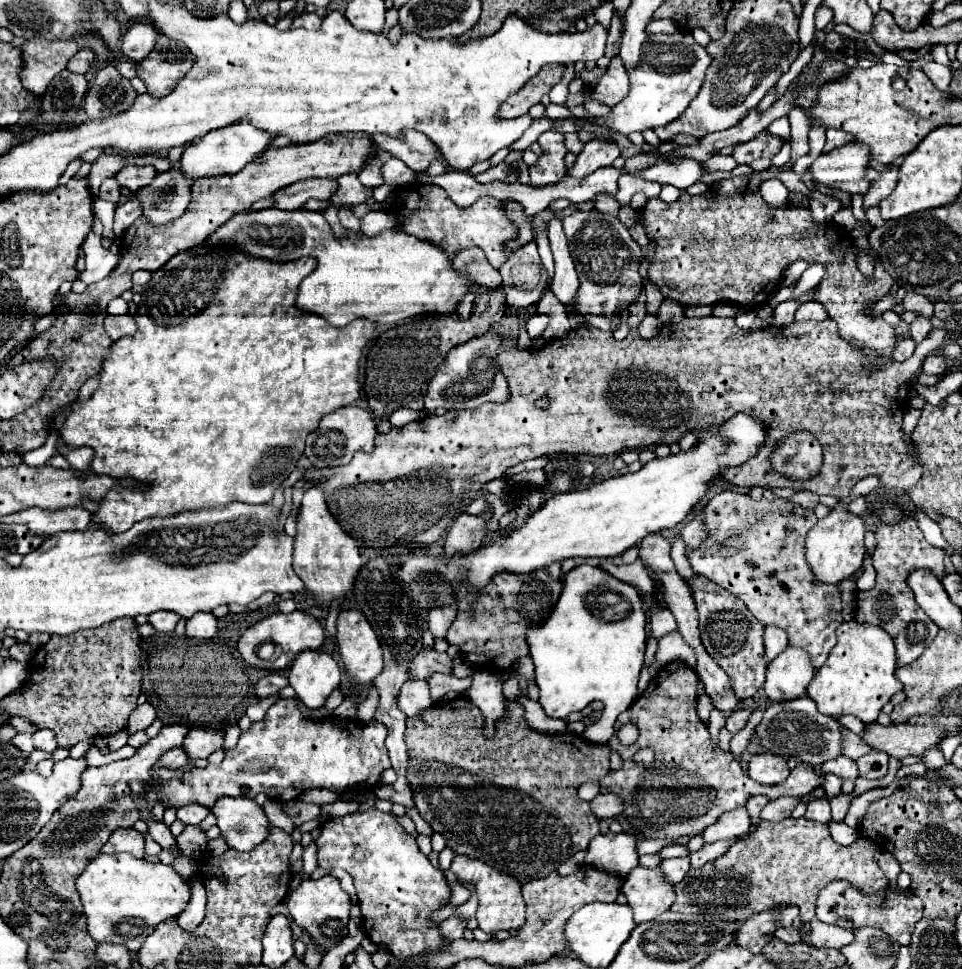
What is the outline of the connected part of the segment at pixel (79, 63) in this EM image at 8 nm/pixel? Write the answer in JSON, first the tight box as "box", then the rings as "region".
{"box":[68,46,94,74],"region":[[[86,46],[86,48],[80,48],[68,62],[68,70],[70,72],[76,72],[76,74],[86,74],[90,70],[94,62],[94,52]]]}

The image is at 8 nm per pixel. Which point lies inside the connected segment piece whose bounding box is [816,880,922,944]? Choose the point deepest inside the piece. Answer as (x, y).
(839, 904)

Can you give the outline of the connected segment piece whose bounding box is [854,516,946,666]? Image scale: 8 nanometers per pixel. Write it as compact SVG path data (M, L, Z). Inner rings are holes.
M904 516L898 524L880 524L876 528L876 548L872 554L872 564L876 568L876 586L866 592L856 594L856 622L870 622L880 628L884 628L890 636L894 636L896 644L896 658L898 664L910 664L914 662L926 646L936 638L938 626L920 610L920 606L914 600L914 594L908 586L908 572L914 572L916 568L926 568L934 576L944 578L944 550L930 546L922 530L918 528L918 522L912 516ZM886 600L886 608L878 608L878 602Z

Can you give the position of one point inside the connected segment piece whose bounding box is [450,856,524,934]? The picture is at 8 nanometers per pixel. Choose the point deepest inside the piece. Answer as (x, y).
(500, 906)

